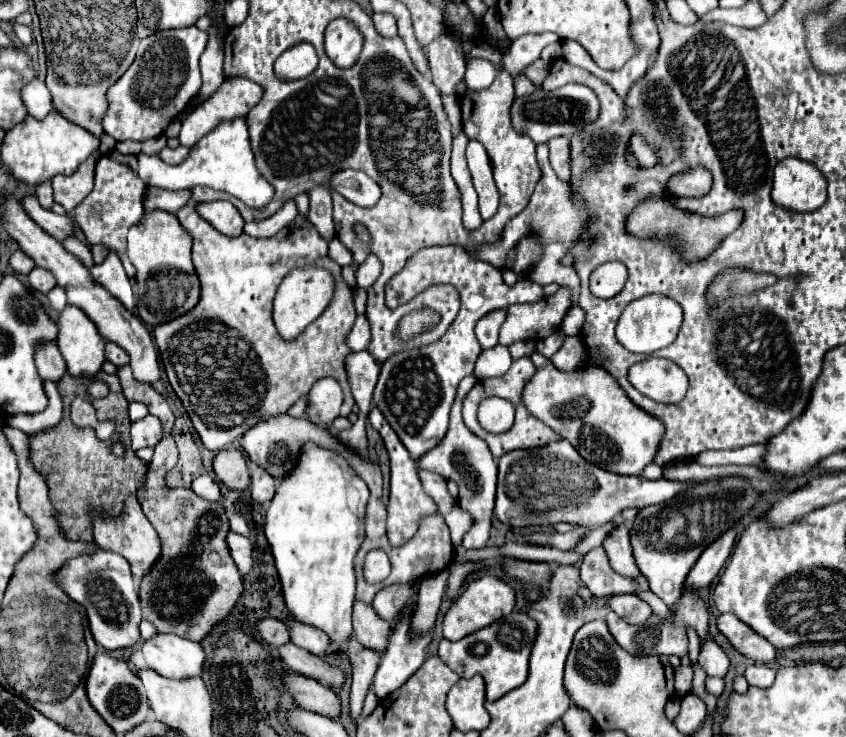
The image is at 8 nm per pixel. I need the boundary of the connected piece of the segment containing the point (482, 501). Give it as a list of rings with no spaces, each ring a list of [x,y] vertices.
[[[466,377],[464,381],[460,381],[458,385],[458,395],[456,395],[456,401],[452,405],[452,411],[450,411],[450,429],[444,437],[444,441],[440,441],[440,445],[436,445],[436,449],[428,451],[420,461],[418,461],[418,467],[420,469],[428,469],[428,471],[434,471],[434,473],[440,473],[444,479],[452,479],[458,483],[460,487],[460,495],[458,495],[458,503],[460,507],[464,507],[472,519],[474,519],[474,525],[472,529],[464,535],[464,541],[462,541],[462,547],[466,549],[482,549],[488,541],[488,533],[490,533],[490,519],[492,519],[492,509],[494,509],[494,493],[496,493],[496,461],[488,449],[488,445],[476,437],[462,421],[460,417],[460,409],[462,409],[462,399],[466,397],[466,393],[476,385],[476,377]]]

